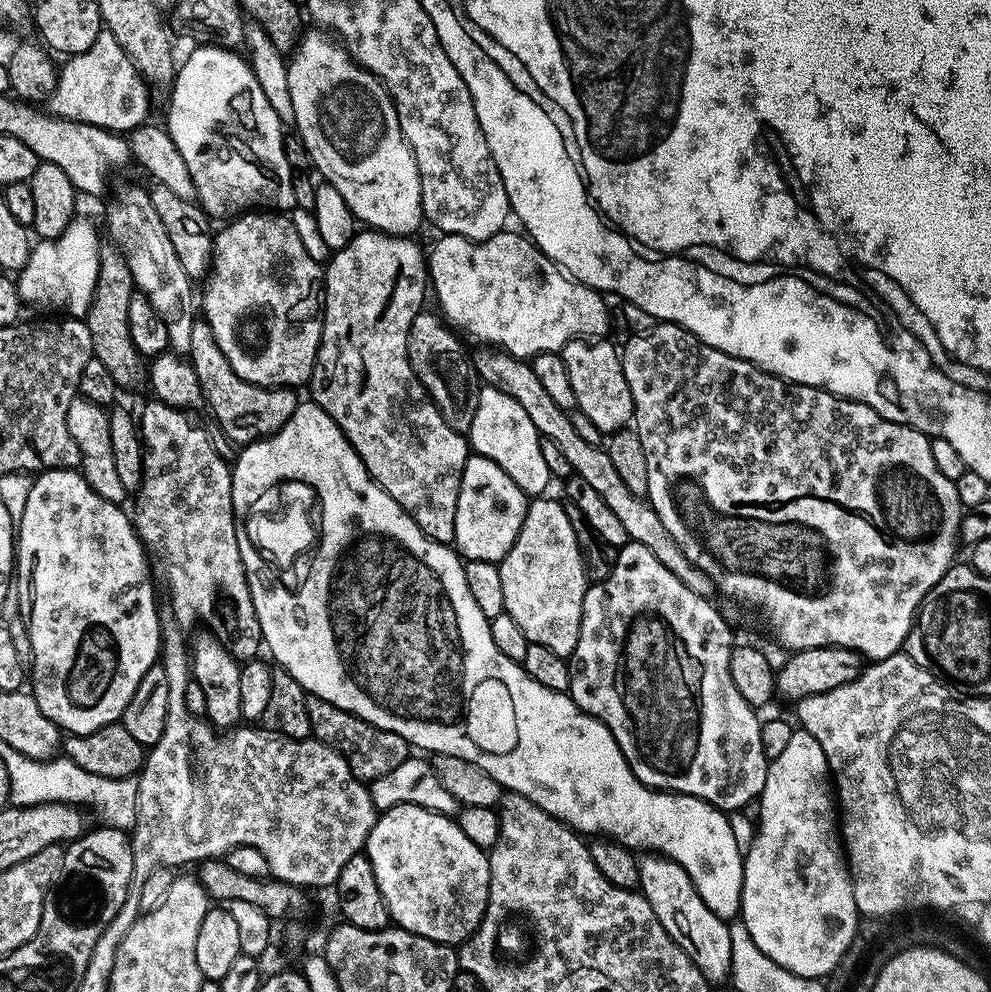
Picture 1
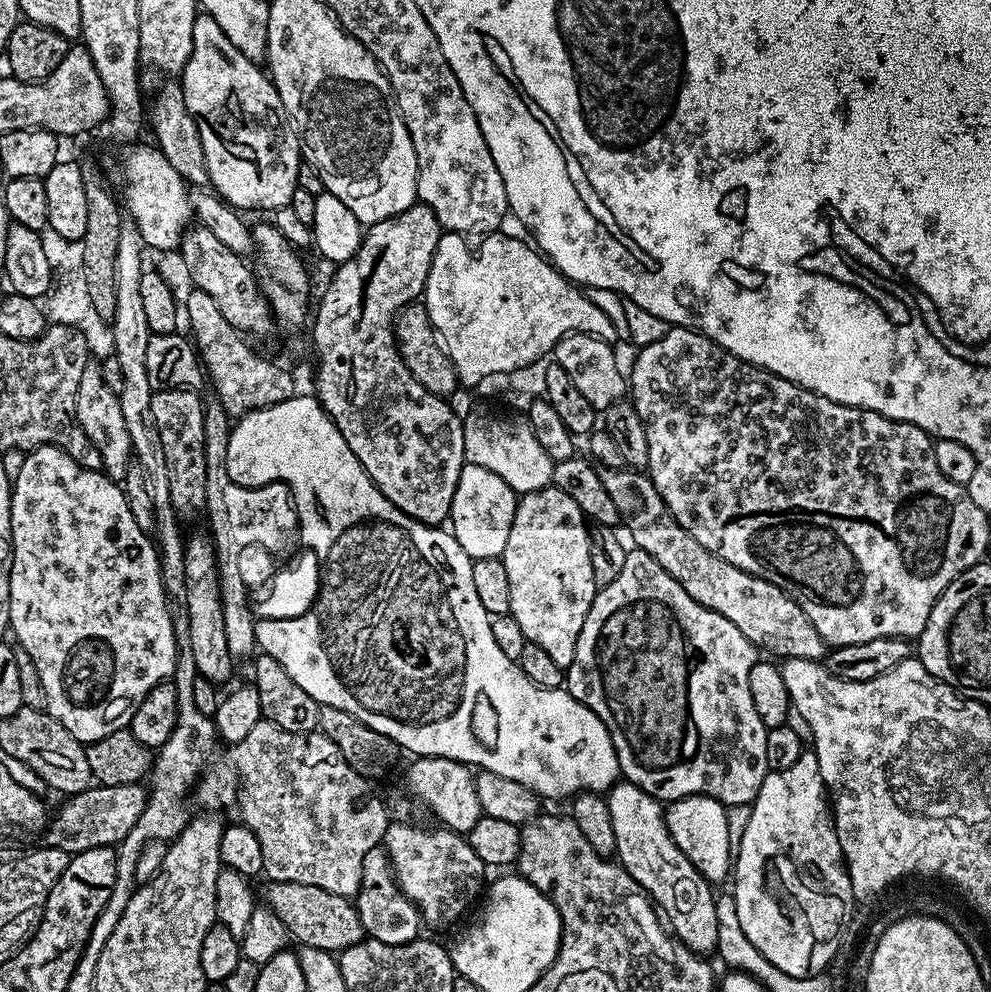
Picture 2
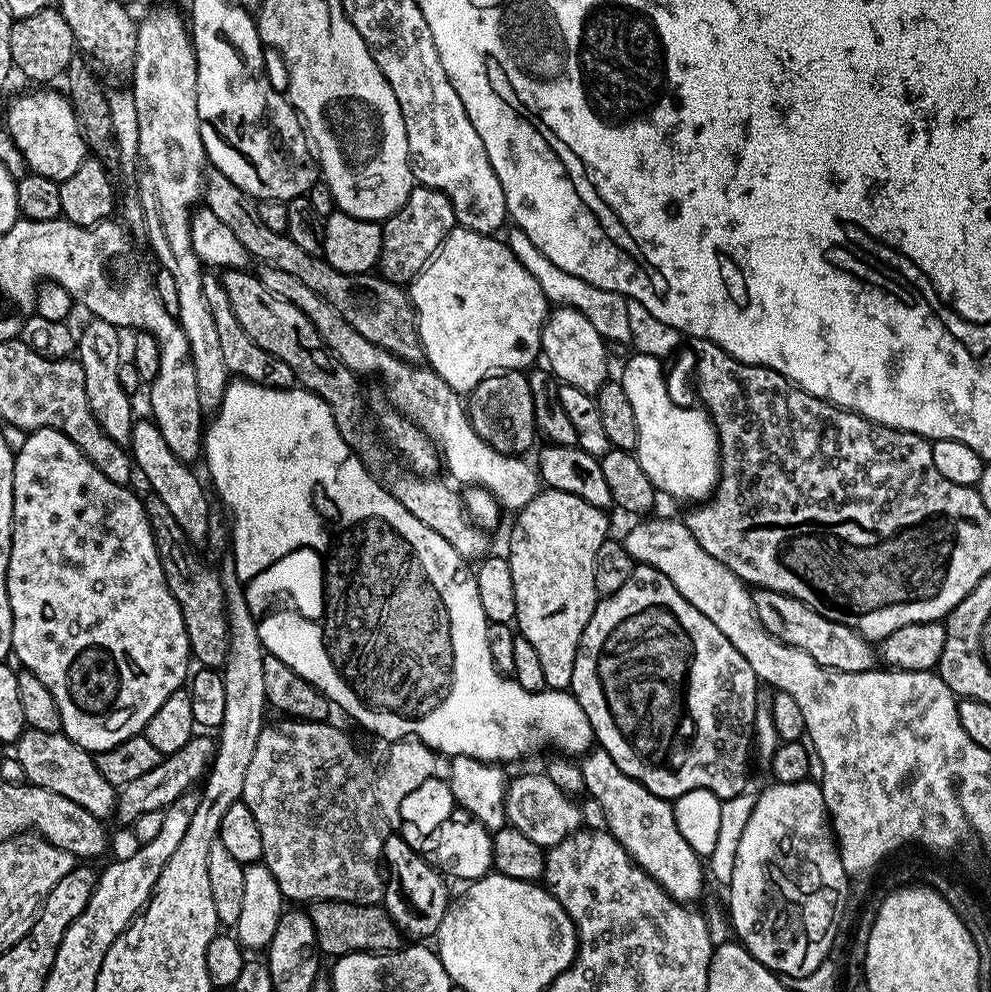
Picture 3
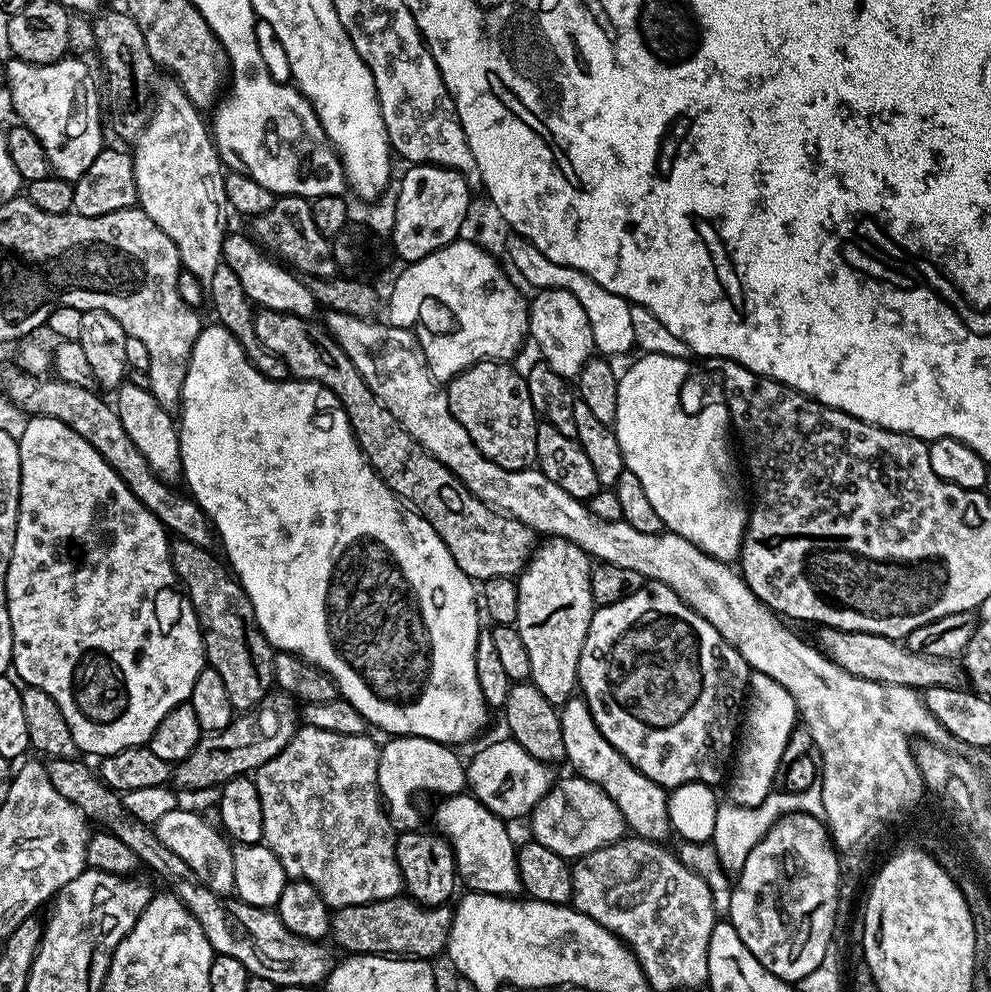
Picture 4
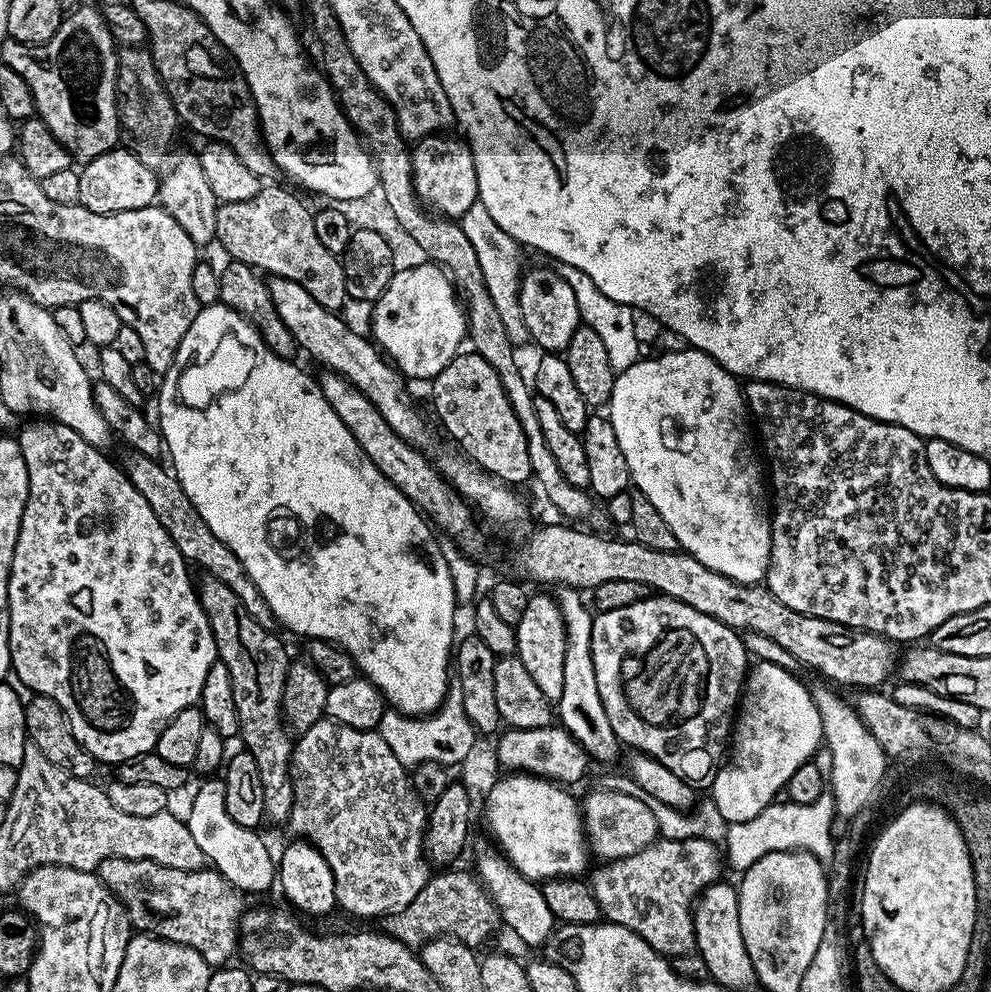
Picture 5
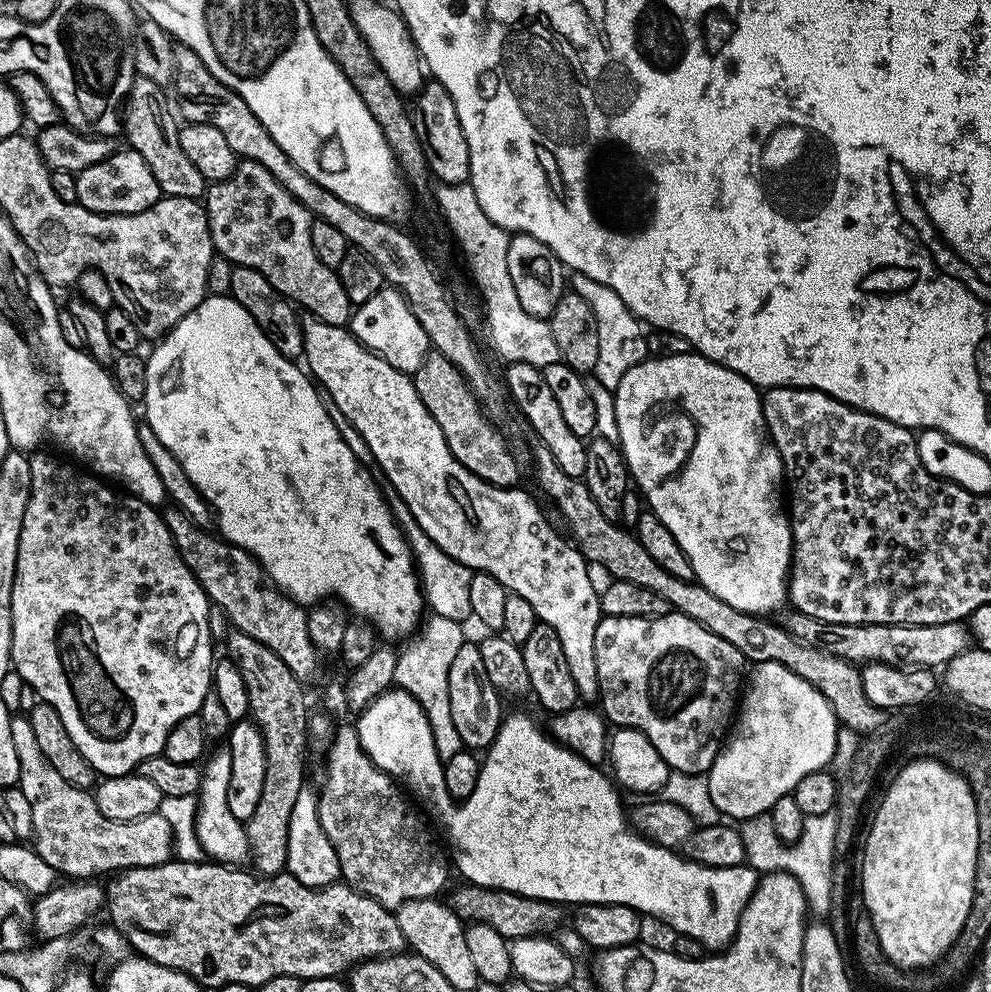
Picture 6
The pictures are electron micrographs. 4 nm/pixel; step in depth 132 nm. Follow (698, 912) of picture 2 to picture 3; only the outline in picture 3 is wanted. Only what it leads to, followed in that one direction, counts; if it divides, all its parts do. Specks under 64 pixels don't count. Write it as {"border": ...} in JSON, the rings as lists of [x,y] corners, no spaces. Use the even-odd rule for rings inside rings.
{"border":[[[602,750],[589,751],[580,768],[585,780],[584,792],[596,799],[597,806],[604,811],[607,831],[627,850],[632,863],[656,881],[677,904],[688,906],[693,903],[691,900],[699,901],[705,895],[706,868],[702,857],[692,849],[690,842],[686,842],[686,838],[682,838],[673,805],[646,790],[646,786],[634,778],[622,774],[618,762]]]}

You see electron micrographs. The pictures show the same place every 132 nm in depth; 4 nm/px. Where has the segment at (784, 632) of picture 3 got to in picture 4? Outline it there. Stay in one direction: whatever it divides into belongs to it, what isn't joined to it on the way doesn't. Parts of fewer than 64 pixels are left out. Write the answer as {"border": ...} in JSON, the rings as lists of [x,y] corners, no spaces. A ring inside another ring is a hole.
{"border":[[[837,628],[819,629],[818,647],[842,670],[854,674],[858,678],[866,678],[870,682],[882,682],[890,686],[910,686],[917,690],[930,688],[959,688],[962,681],[962,668],[956,660],[930,658],[926,654],[914,654],[907,643],[891,640],[878,634],[865,632],[847,632]]]}

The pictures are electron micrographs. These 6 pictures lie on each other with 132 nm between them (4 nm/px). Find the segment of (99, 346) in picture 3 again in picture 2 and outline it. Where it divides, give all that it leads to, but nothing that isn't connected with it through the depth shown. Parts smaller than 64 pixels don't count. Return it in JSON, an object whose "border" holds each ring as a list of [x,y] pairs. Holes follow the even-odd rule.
{"border":[[[90,362],[82,370],[82,378],[78,381],[76,395],[76,417],[90,442],[102,454],[103,473],[111,480],[122,482],[126,478],[126,470],[134,463],[134,453],[130,434],[126,430],[126,422],[122,418],[122,406],[117,392],[106,386],[106,378],[102,374],[99,363]]]}

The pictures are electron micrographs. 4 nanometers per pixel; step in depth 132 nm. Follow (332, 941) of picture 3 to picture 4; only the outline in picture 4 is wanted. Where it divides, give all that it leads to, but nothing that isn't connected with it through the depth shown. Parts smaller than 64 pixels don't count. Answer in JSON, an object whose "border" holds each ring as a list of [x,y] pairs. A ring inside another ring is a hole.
{"border":[[[407,895],[366,902],[358,906],[342,906],[330,916],[330,940],[348,954],[361,956],[398,956],[431,961],[445,951],[452,929],[453,909],[448,906],[425,908]]]}

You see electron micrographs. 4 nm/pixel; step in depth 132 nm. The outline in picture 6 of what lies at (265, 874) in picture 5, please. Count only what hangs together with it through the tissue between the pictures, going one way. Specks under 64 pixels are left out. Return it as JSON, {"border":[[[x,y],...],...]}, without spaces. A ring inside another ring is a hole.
{"border":[[[220,742],[211,752],[203,761],[200,774],[199,808],[196,811],[198,842],[205,857],[221,864],[240,866],[249,859],[248,839],[244,833],[245,825],[238,818],[234,818],[234,814],[230,814],[230,806],[226,802],[226,794],[230,790],[230,746],[227,742]]]}

